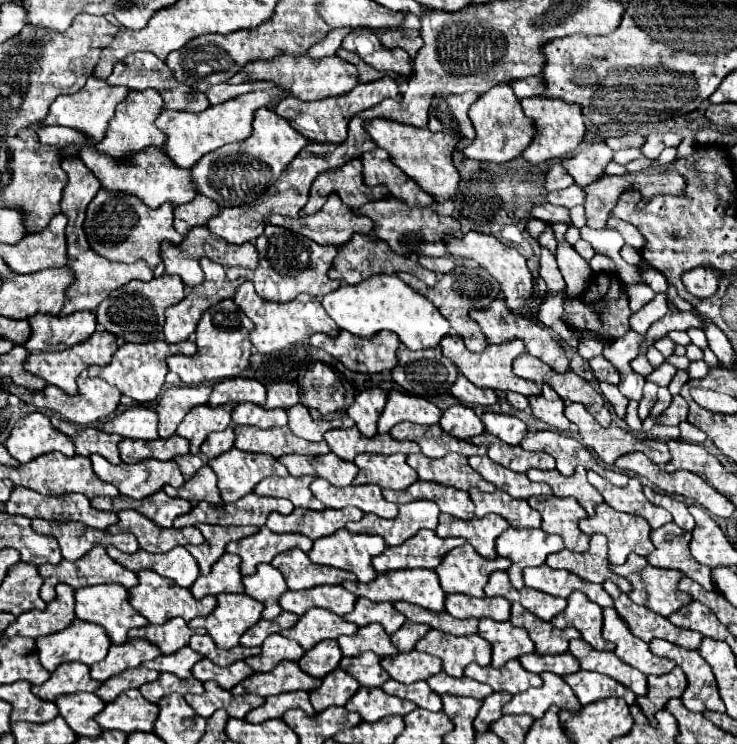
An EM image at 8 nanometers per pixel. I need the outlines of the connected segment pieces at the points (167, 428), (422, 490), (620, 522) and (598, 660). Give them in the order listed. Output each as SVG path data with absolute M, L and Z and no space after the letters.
M196 385L196 387L168 387L156 405L158 413L158 435L162 439L168 439L174 435L176 427L184 419L184 415L196 407L204 405L210 397L212 389L206 385Z
M416 481L414 485L410 485L404 491L384 491L382 495L386 501L392 501L396 505L408 503L408 501L400 501L400 499L414 499L414 501L430 499L440 507L442 513L448 513L448 515L458 517L458 519L470 519L466 515L474 517L474 503L470 501L466 491L458 491L454 487L438 485L432 481Z
M605 502L596 507L596 514L580 521L586 535L604 533L608 537L610 563L622 565L630 553L648 555L654 545L650 541L650 525L638 515L620 513Z
M584 639L570 641L570 653L574 653L574 657L578 657L580 667L584 671L596 671L596 673L608 675L608 677L616 679L618 683L626 685L628 689L632 689L636 695L646 695L648 693L646 675L640 673L638 669L626 665L624 661L620 661L614 653L596 651Z

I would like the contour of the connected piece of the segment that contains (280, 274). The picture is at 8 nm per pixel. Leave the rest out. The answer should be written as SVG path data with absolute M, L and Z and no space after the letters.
M266 225L264 233L256 239L256 249L260 255L258 267L254 271L248 269L226 269L228 279L248 279L254 283L256 293L262 299L270 301L292 301L300 293L310 293L314 297L324 297L330 291L336 291L340 287L340 281L332 281L328 277L330 269L330 251L326 251L326 245L318 245L298 233L290 233L288 229Z

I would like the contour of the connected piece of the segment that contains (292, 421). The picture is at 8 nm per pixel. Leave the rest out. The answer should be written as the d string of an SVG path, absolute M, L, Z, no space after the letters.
M298 403L294 407L290 407L288 411L288 427L296 437L302 437L306 441L322 441L324 433L328 429L340 429L340 427L354 427L354 421L348 415L340 415L332 421L326 419L314 419L310 415L310 411Z

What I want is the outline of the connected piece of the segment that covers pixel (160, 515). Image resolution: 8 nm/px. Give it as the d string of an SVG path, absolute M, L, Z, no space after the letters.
M158 491L142 501L132 501L130 497L114 497L112 499L112 511L122 511L122 509L136 509L138 513L146 515L148 519L156 521L162 527L172 527L174 517L184 515L192 509L192 503L186 499L172 499L164 491Z

